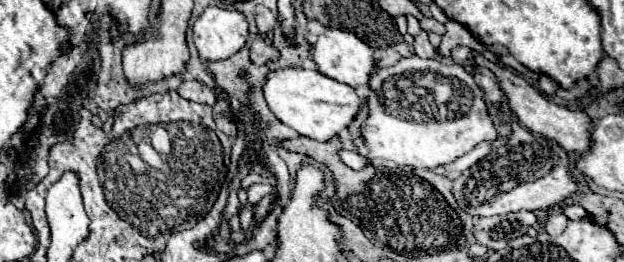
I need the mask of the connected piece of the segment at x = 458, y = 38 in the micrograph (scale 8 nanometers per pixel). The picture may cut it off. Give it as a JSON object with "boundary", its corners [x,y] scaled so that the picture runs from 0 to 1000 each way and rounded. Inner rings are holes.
{"boundary":[[[716,76],[713,99],[716,99],[716,122],[710,130],[710,153],[707,153],[707,176],[704,176],[704,198],[707,198],[710,214],[720,214],[723,191],[731,176],[748,176],[766,198],[787,191],[785,172],[771,168],[763,153],[758,153],[755,130],[752,130],[736,84]]]}

